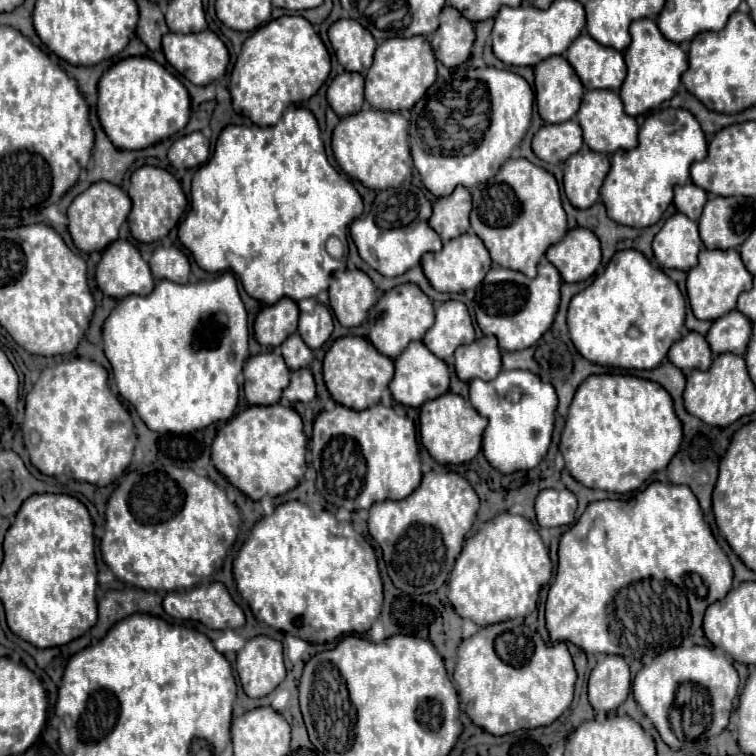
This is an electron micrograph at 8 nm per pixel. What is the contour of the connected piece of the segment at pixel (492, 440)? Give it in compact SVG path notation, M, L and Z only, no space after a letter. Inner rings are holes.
M501 370L491 382L473 380L469 384L469 402L489 420L487 428L483 430L481 450L497 472L513 474L517 470L533 470L545 458L551 444L557 410L557 394L553 384L543 382L529 370ZM513 386L521 386L525 392L519 404L509 404L505 400L505 394Z

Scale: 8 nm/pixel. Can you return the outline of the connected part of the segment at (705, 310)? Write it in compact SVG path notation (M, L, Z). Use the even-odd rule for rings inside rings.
M701 248L699 264L687 274L687 296L691 302L691 310L699 320L717 320L729 310L737 306L737 298L741 292L751 290L753 276L743 266L737 250L709 250Z

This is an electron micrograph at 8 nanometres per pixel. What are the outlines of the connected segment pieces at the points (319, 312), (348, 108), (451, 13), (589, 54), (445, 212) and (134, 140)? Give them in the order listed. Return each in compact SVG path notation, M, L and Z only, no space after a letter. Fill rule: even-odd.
M317 304L313 312L305 312L299 316L299 334L303 342L311 346L311 350L321 348L329 340L331 332L333 332L333 316L329 308Z
M343 72L333 78L327 88L327 100L337 116L351 116L361 110L363 82L363 76L357 72Z
M445 6L441 10L441 26L431 36L435 58L447 68L459 66L471 56L473 42L475 42L473 22L461 16L455 8Z
M583 32L565 52L567 62L571 62L579 80L587 90L607 88L619 92L623 78L627 74L623 54L601 46L587 32Z
M457 186L451 196L439 198L433 204L433 216L429 226L441 236L443 242L449 242L455 236L461 236L469 230L469 212L471 212L471 194L467 188Z
M145 56L117 62L99 80L99 122L119 150L141 150L177 134L189 122L189 106L187 88L161 64Z

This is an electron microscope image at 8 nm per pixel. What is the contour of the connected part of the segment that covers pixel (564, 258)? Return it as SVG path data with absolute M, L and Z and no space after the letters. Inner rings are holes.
M573 228L561 242L547 250L547 260L559 270L563 282L581 282L599 268L601 246L591 230Z

